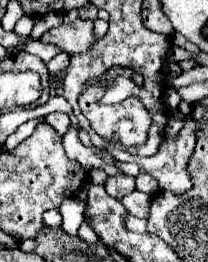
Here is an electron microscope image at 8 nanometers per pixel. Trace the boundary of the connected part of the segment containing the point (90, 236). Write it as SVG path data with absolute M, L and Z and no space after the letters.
M86 215L84 216L82 225L80 225L80 229L78 229L78 237L80 237L80 239L84 239L86 243L90 243L90 245L94 245L94 243L96 243L96 234L94 229L92 229L88 224L88 218Z

